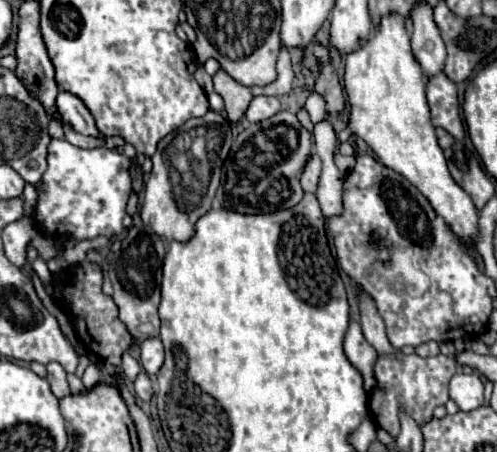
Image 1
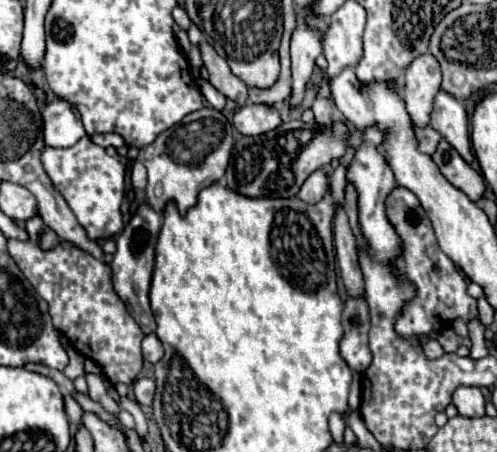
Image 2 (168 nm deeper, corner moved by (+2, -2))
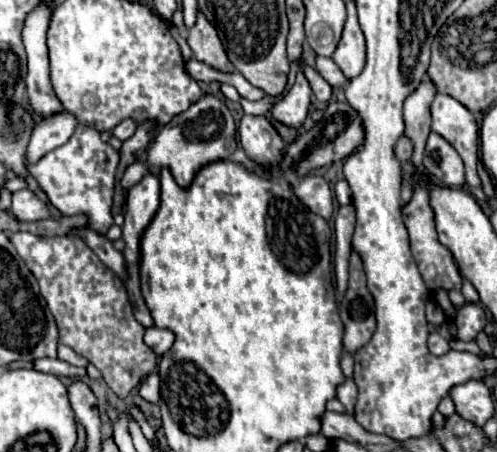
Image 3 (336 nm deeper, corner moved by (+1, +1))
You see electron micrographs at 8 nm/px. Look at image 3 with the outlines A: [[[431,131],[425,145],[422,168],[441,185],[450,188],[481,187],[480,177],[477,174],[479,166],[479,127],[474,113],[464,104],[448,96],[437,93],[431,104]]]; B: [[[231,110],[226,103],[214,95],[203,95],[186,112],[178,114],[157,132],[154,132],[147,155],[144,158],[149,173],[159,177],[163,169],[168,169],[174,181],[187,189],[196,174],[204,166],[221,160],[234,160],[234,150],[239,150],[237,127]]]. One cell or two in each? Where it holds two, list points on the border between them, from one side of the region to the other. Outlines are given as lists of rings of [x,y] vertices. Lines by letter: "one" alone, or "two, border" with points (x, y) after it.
A: two, border (431, 131), (439, 133), (461, 158), (464, 166), (466, 187)
B: one

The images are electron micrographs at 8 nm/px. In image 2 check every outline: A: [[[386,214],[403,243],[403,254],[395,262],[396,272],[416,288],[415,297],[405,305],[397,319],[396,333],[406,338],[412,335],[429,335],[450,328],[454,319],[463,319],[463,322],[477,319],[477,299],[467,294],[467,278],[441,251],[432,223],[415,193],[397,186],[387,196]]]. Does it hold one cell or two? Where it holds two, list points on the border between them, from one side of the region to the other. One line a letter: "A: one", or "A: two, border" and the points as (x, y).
A: one

